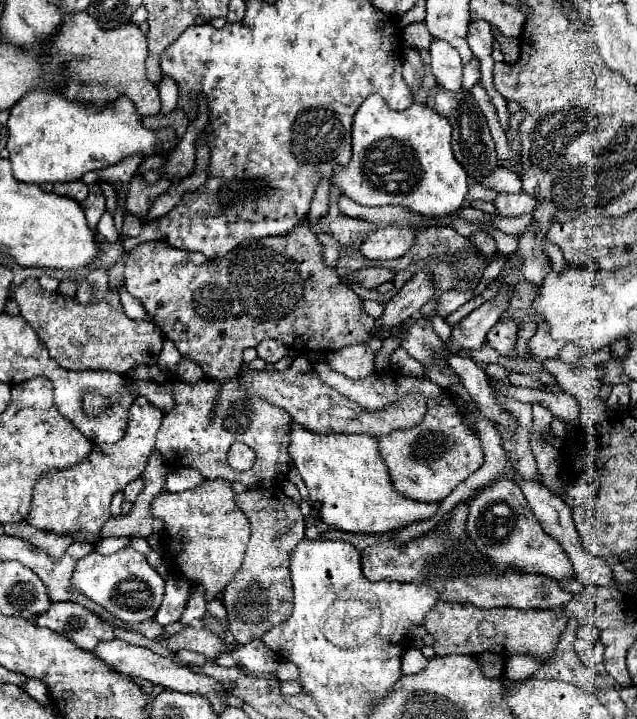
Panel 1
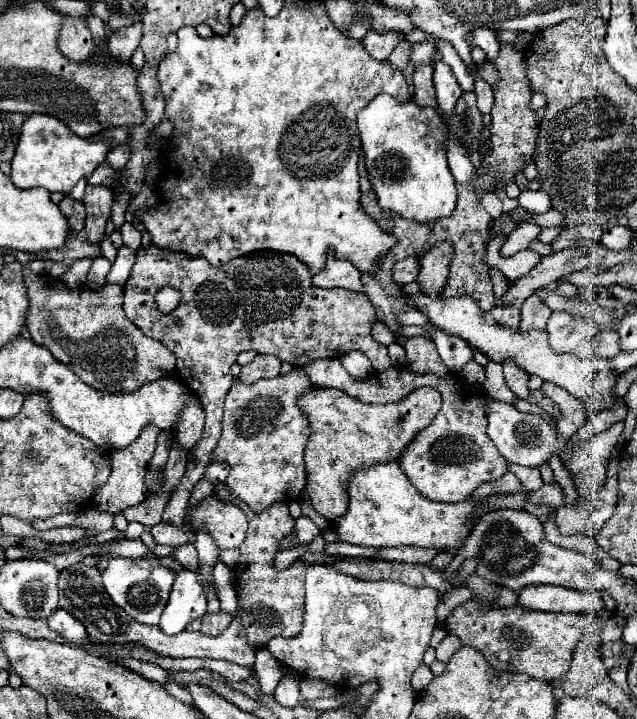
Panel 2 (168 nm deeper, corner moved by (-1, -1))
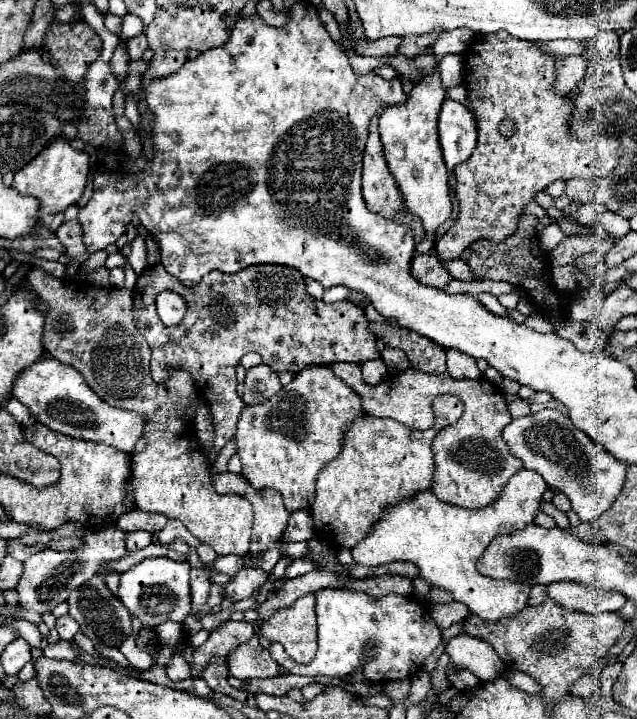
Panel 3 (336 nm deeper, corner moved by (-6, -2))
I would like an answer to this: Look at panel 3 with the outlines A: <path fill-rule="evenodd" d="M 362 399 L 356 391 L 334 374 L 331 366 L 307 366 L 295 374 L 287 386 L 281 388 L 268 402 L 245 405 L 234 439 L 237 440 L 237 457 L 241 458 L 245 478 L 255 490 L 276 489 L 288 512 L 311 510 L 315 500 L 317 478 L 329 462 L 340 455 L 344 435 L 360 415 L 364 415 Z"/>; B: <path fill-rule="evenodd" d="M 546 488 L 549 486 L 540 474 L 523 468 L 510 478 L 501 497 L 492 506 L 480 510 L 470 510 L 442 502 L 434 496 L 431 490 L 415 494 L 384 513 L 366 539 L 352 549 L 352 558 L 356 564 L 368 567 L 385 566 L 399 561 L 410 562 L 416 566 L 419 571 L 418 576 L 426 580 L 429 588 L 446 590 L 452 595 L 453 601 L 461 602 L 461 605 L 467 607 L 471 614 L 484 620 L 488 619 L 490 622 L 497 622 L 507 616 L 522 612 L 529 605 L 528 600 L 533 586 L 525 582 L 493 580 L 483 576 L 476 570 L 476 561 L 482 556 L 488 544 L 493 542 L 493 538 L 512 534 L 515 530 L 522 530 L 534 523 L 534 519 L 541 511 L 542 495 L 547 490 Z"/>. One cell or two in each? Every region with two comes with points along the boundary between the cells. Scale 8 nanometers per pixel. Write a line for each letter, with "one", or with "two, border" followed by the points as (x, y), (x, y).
A: one
B: one

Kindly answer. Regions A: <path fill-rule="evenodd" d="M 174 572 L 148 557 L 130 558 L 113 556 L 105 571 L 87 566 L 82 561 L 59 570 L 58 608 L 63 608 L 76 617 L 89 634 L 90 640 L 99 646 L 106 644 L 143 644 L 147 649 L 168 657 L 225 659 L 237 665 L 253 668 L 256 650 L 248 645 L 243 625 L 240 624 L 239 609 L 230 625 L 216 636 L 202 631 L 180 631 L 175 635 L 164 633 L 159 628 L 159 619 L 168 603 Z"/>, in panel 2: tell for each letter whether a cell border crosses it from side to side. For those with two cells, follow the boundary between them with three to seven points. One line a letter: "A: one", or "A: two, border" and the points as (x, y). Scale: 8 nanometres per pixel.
A: two, border (100, 572), (99, 579), (104, 591), (120, 608), (139, 622), (157, 624)

